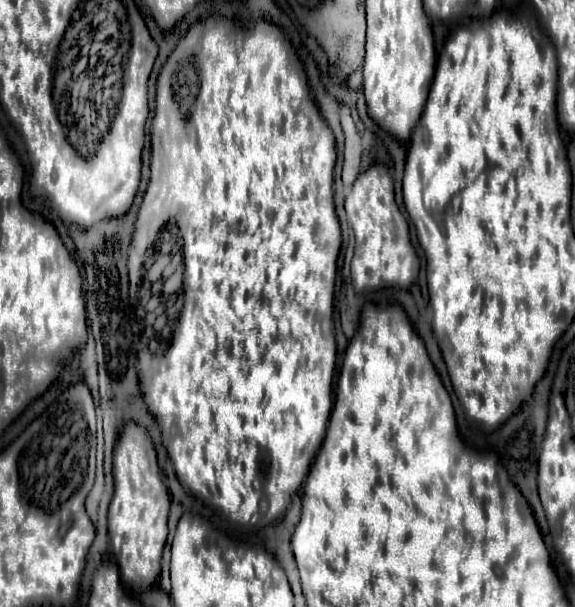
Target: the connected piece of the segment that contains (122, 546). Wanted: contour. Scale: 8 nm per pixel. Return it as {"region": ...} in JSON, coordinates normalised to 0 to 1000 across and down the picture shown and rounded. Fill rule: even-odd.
{"region":[[[221,697],[197,753],[200,815],[190,832],[190,888],[214,964],[256,974],[280,944],[280,914],[290,888],[294,812],[280,792],[266,730],[249,703]]]}

